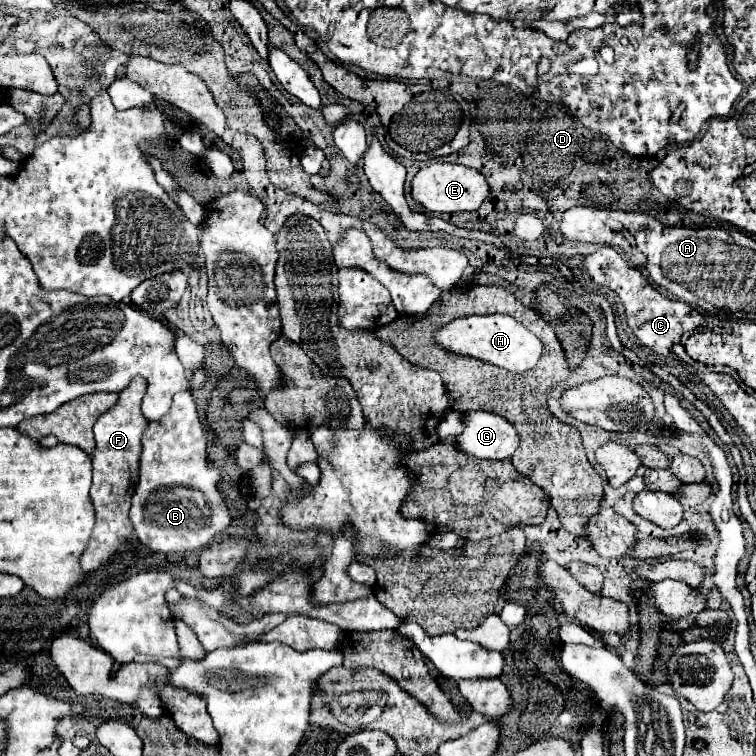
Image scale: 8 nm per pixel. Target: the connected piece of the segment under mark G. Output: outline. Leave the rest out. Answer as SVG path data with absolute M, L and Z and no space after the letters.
M466 411L466 429L456 437L456 445L478 459L508 459L520 437L508 419L490 411Z

